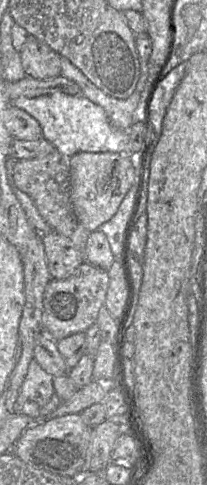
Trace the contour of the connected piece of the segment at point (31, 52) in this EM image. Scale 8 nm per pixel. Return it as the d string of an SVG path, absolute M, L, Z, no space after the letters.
M28 35L19 54L26 76L49 79L61 74L61 56L32 35Z

